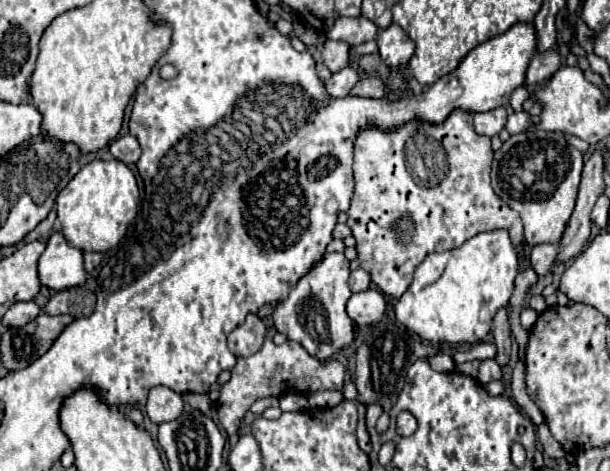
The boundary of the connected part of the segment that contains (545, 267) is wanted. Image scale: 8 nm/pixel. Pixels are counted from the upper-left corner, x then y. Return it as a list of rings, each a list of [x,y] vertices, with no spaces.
[[[537,245],[531,251],[531,267],[539,277],[547,277],[553,271],[559,247],[557,245]]]

